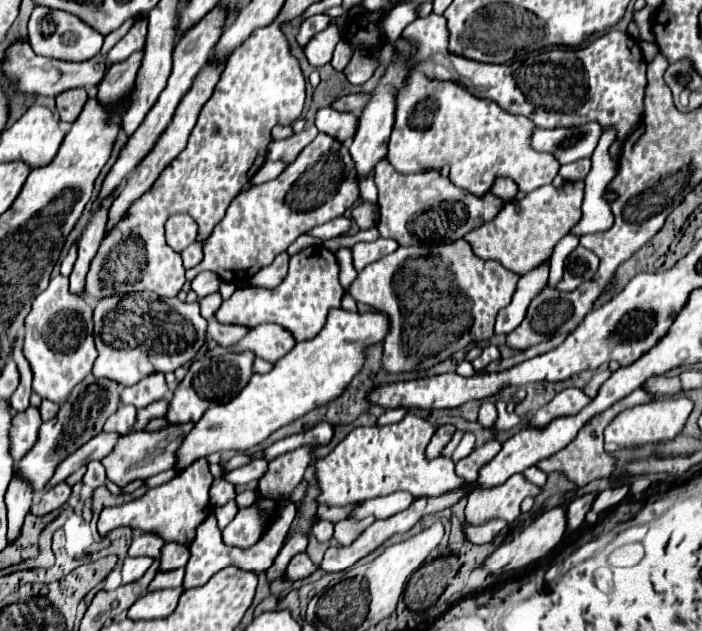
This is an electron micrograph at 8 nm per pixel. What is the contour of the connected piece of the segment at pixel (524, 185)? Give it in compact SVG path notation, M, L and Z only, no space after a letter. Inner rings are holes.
M414 71L396 99L394 130L388 142L388 159L398 173L420 173L424 169L442 169L444 165L450 165L452 183L478 197L486 195L498 177L510 177L516 181L520 191L528 193L552 183L560 169L560 163L554 159L554 155L530 147L532 131L534 123L528 117L506 113L494 101L474 97L454 81L434 81L428 79L422 71Z

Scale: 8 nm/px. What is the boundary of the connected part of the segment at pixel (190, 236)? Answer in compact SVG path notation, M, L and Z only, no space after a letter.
M178 213L166 221L166 243L174 251L184 251L196 239L196 223L190 215Z

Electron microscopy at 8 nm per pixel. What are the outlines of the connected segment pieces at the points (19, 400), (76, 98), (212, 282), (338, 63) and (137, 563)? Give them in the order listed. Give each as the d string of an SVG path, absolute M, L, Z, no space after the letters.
M20 337L14 347L14 353L12 353L12 359L16 361L18 373L20 373L20 385L14 391L14 395L10 397L10 405L14 407L14 411L26 411L30 407L30 395L32 395L32 371L30 371L26 357L22 355L22 341L24 339Z
M68 89L56 97L56 107L62 121L72 123L86 103L86 89Z
M206 271L206 273L200 273L194 281L192 281L192 289L196 291L198 299L210 295L210 293L216 293L218 291L218 285L220 285L220 277L216 277L214 273Z
M340 41L340 43L336 45L336 51L334 51L334 57L332 57L330 65L332 65L336 71L342 71L342 69L348 65L350 57L352 57L352 51L350 51L350 47L348 47L348 45L344 45L344 43Z
M126 557L124 559L124 567L122 567L122 583L126 585L126 583L132 583L132 581L136 581L136 579L140 579L146 571L148 571L148 567L152 565L152 561L154 559L150 559L150 557Z

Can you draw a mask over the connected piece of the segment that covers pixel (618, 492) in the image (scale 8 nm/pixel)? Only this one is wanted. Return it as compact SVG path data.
M622 483L622 485L614 485L614 487L602 491L602 493L596 497L596 501L594 501L594 505L592 505L592 511L594 511L594 513L602 513L602 511L606 511L606 509L616 507L616 505L626 497L628 489L630 489L630 485L628 485L628 483Z

